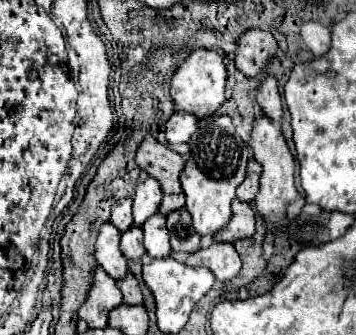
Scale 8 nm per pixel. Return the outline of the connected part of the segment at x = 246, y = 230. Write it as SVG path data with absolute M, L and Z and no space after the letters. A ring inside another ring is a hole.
M233 200L233 218L225 228L221 228L213 240L219 242L235 242L241 238L249 238L255 232L255 212L247 202Z

